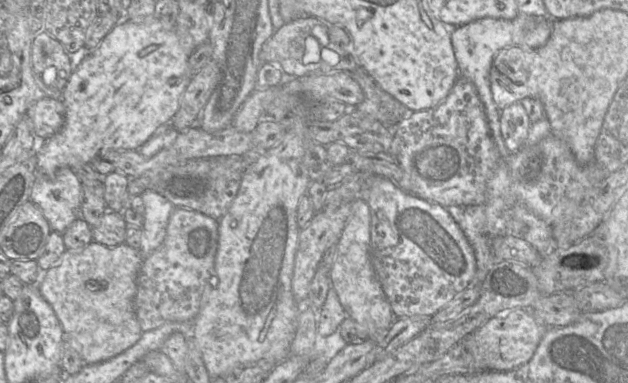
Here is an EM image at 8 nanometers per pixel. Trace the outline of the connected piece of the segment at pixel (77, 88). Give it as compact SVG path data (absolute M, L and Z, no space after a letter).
M126 17L121 19L106 35L100 45L90 52L83 53L77 59L76 69L73 71L68 84L62 91L62 102L65 106L64 124L56 134L47 139L43 139L39 144L39 150L36 152L37 171L48 177L53 177L60 168L74 168L83 163L90 163L96 156L109 150L138 150L154 135L159 127L170 126L172 118L178 111L181 97L192 79L188 65L189 56L181 47L176 30L166 30L156 17L150 23L134 23Z

